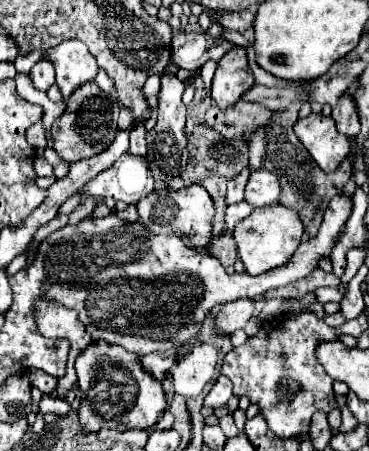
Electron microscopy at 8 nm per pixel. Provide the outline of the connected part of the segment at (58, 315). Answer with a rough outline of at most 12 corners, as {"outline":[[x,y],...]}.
{"outline":[[38,303],[36,321],[48,339],[72,343],[58,395],[76,381],[74,361],[90,345],[74,311],[58,303]]}

